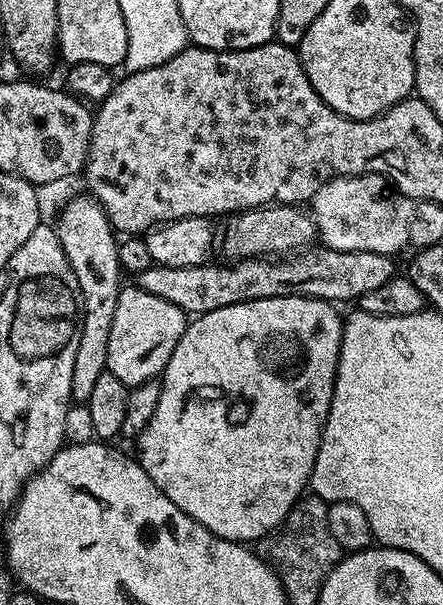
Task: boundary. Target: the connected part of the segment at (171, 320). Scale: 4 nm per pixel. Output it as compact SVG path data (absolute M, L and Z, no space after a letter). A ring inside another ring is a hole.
M124 285L119 292L117 312L113 312L113 328L109 328L109 352L107 353L107 370L117 376L128 388L140 386L146 382L154 382L169 364L169 356L173 356L173 348L187 331L189 318L177 304L169 304L161 296L153 296L149 292L139 289L138 285Z

